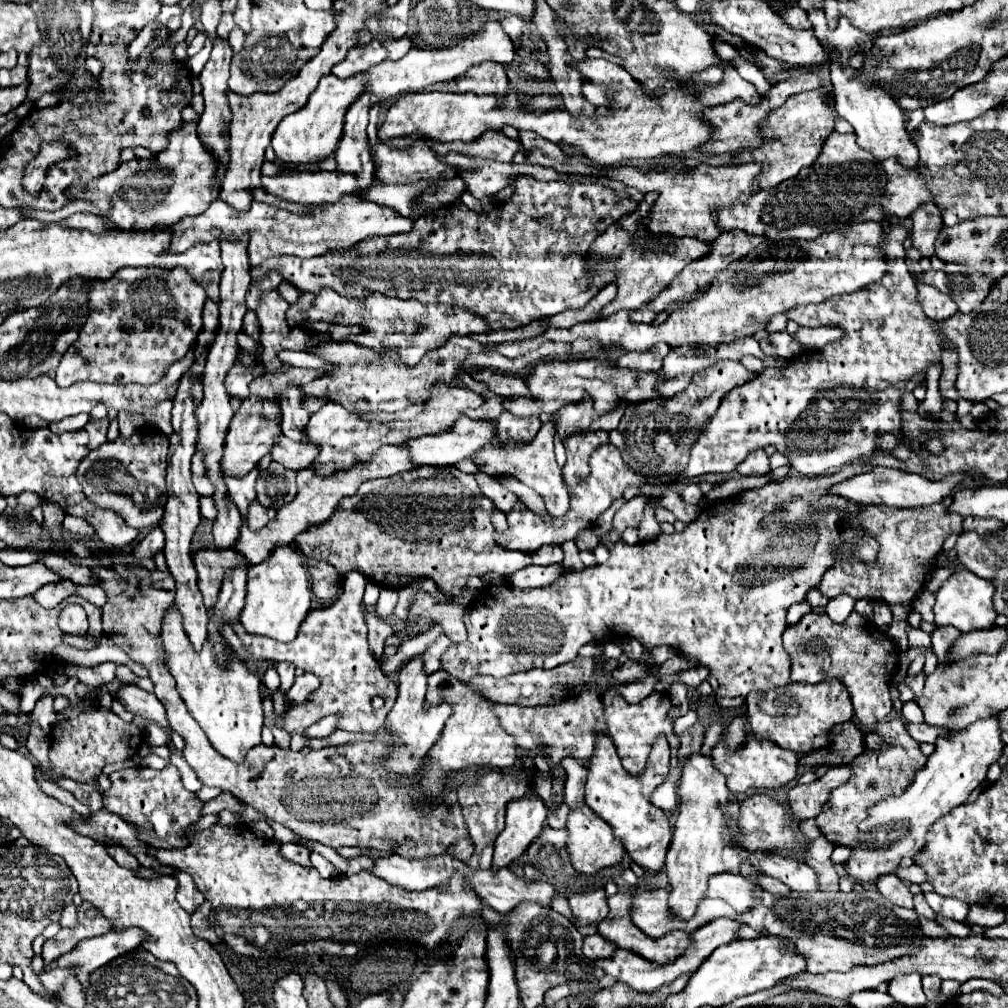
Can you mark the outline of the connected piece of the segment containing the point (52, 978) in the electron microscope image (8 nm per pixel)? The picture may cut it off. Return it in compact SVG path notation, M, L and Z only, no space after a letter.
M63 967L63 969L53 969L53 971L43 971L39 973L39 979L41 983L47 987L47 991L51 991L53 995L59 995L63 991L63 985L65 985L65 979L67 977L75 977L73 973L73 967Z

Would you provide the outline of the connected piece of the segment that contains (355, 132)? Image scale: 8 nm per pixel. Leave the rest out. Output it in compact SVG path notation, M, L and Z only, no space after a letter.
M363 93L345 113L343 135L335 151L337 169L345 173L355 173L359 177L359 187L373 183L373 161L367 151L367 117L371 107L371 93Z

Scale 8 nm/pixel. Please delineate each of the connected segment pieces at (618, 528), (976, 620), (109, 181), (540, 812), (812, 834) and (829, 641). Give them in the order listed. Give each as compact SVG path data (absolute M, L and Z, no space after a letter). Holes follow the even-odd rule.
M637 495L637 497L629 499L629 501L615 513L613 529L609 531L609 537L615 541L615 539L621 537L621 533L623 533L627 527L639 527L645 505L647 505L647 497L645 497L645 495Z
M967 569L953 573L943 583L943 587L935 593L935 599L937 599L933 605L935 625L939 625L939 627L953 625L961 633L969 633L969 631L977 631L977 629L991 629L995 625L995 617L997 617L997 611L993 607L993 595L995 595L995 585L991 581L977 577Z
M185 123L179 131L171 133L171 145L165 149L165 159L133 159L121 163L115 171L91 179L87 185L71 185L65 195L73 201L93 203L107 225L117 229L151 229L153 225L173 225L183 215L203 213L219 195L219 187L213 185L215 159L199 143L195 123ZM165 177L171 177L165 187Z
M527 793L521 799L507 803L505 829L495 839L493 853L493 871L499 867L507 867L513 859L517 859L529 843L541 833L547 819L547 809L537 793Z
M815 818L809 819L800 823L799 825L802 834L810 840L817 839L822 835L821 831L819 830Z
M853 611L843 623L833 623L827 615L807 613L799 623L785 629L783 647L791 659L791 681L819 683L837 679L847 687L859 727L875 729L889 715L889 685L899 663L899 649L871 619Z

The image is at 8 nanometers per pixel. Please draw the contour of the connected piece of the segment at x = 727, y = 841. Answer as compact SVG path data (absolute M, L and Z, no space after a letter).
M695 753L685 761L679 801L679 815L665 857L665 871L669 879L669 913L675 919L691 919L699 901L707 895L709 877L725 871L737 871L747 861L747 851L735 841L741 835L739 797L727 789L725 779L713 767L711 757Z

